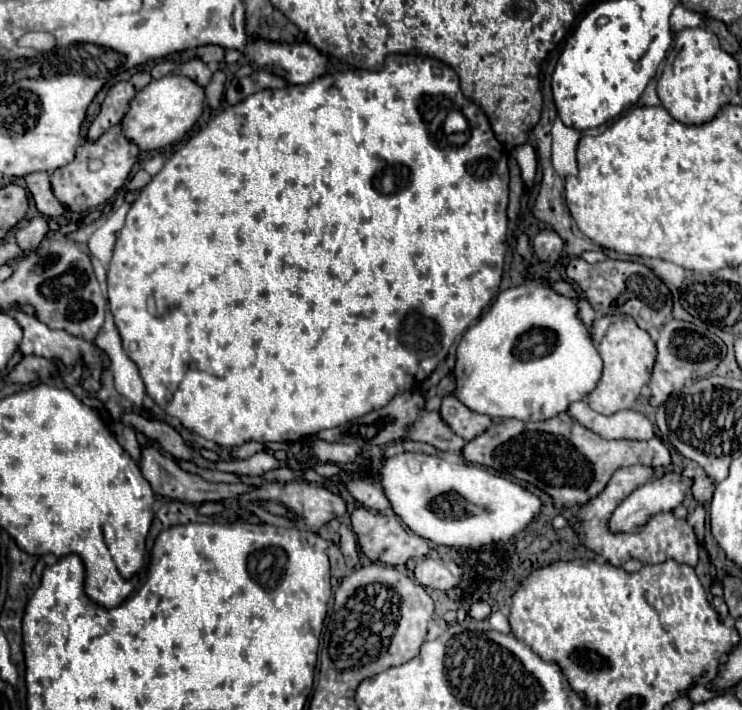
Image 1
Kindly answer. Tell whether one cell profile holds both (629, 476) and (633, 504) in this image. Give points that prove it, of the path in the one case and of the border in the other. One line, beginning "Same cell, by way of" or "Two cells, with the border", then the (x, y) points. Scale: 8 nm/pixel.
Two cells, with the border (652, 480), (632, 491), (614, 509), (608, 521), (609, 530), (613, 534), (639, 533), (648, 524), (648, 521), (658, 515), (658, 513), (672, 512)

